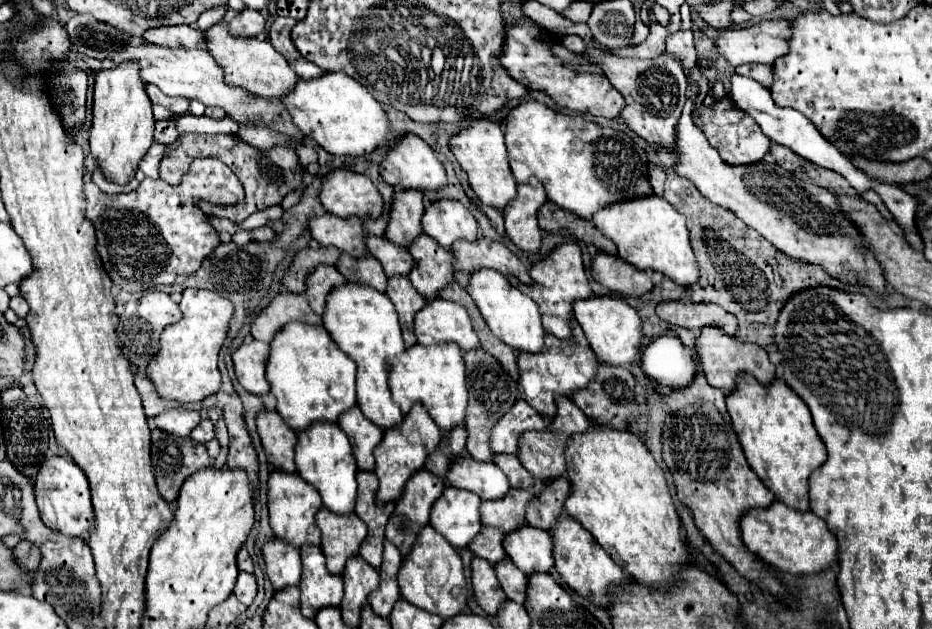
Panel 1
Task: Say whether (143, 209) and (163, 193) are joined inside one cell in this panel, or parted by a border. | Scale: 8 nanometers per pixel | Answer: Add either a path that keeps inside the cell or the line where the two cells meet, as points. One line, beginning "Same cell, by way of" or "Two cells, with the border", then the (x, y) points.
Same cell, by way of (143, 208)

